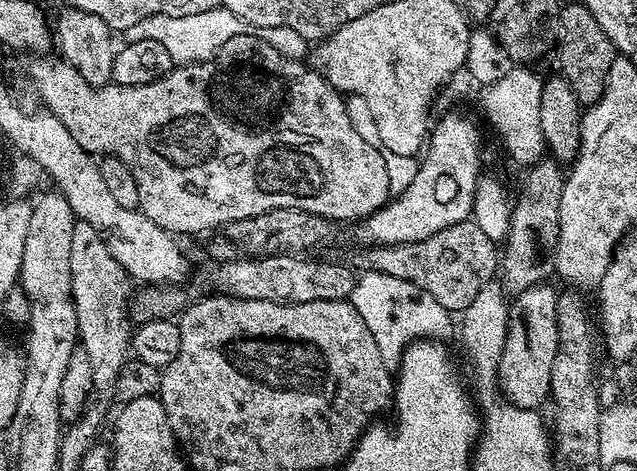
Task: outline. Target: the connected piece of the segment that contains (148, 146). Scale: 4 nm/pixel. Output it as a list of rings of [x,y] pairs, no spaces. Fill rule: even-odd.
[[[242,32],[231,36],[223,48],[219,48],[213,57],[206,62],[181,64],[169,71],[168,74],[157,78],[151,84],[138,86],[92,86],[75,72],[69,62],[57,56],[37,56],[29,66],[29,78],[37,89],[39,97],[45,101],[44,109],[63,120],[63,128],[75,136],[75,144],[94,156],[108,156],[118,158],[131,168],[131,176],[135,176],[135,184],[139,184],[140,210],[159,228],[169,231],[174,236],[181,234],[201,234],[204,230],[213,230],[230,226],[235,220],[247,220],[251,216],[259,216],[263,212],[271,212],[275,208],[303,208],[303,212],[315,212],[319,216],[332,220],[334,223],[353,222],[369,217],[376,210],[380,210],[390,201],[391,191],[388,180],[388,164],[384,153],[374,143],[363,140],[351,124],[351,116],[345,111],[345,98],[328,80],[321,71],[299,58],[288,58],[283,52],[271,48],[271,44],[257,32]]]

